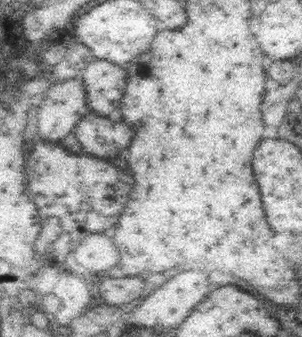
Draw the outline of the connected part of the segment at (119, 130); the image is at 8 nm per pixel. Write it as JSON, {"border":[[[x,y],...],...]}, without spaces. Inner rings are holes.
{"border":[[[88,113],[74,131],[80,145],[96,157],[110,157],[114,151],[128,147],[134,133],[134,127],[126,121],[112,121],[94,113]]]}

